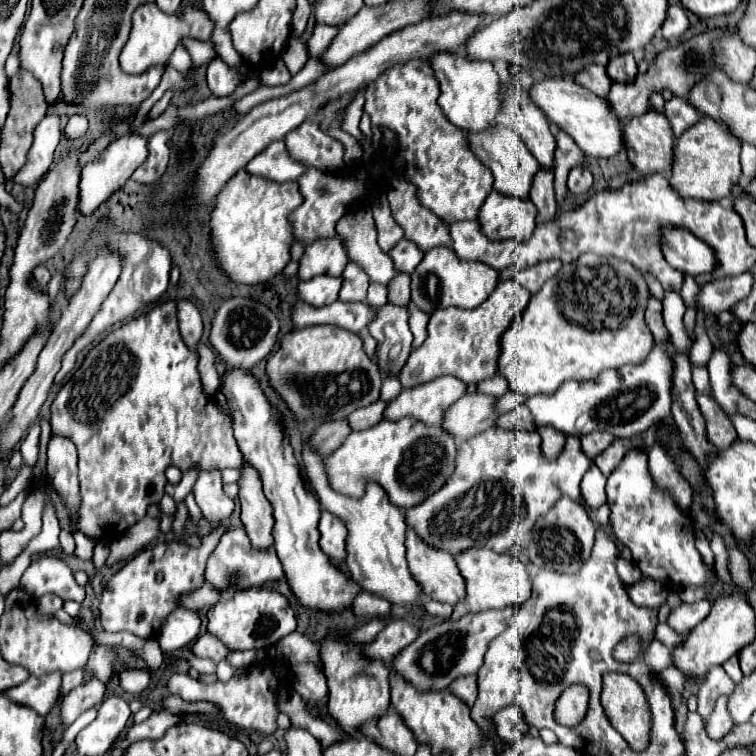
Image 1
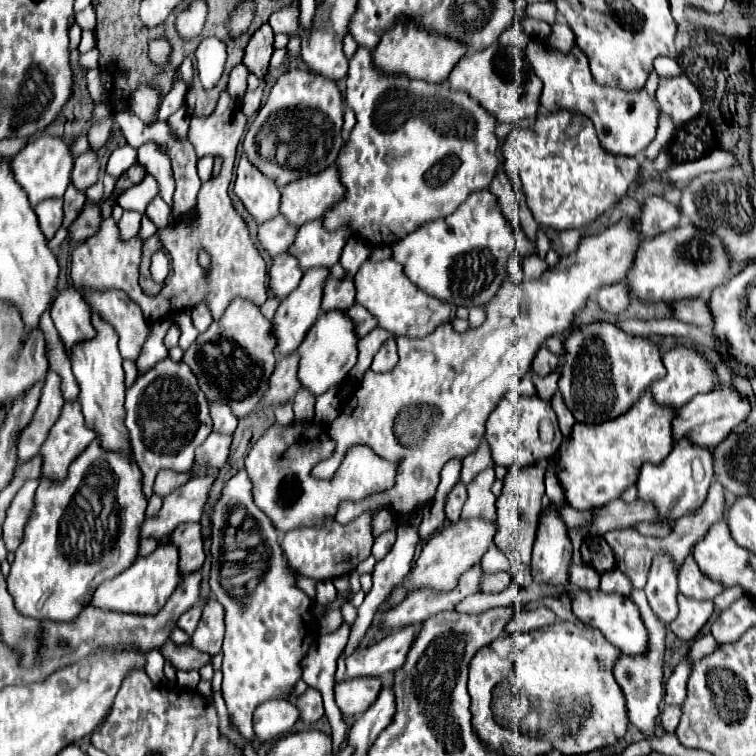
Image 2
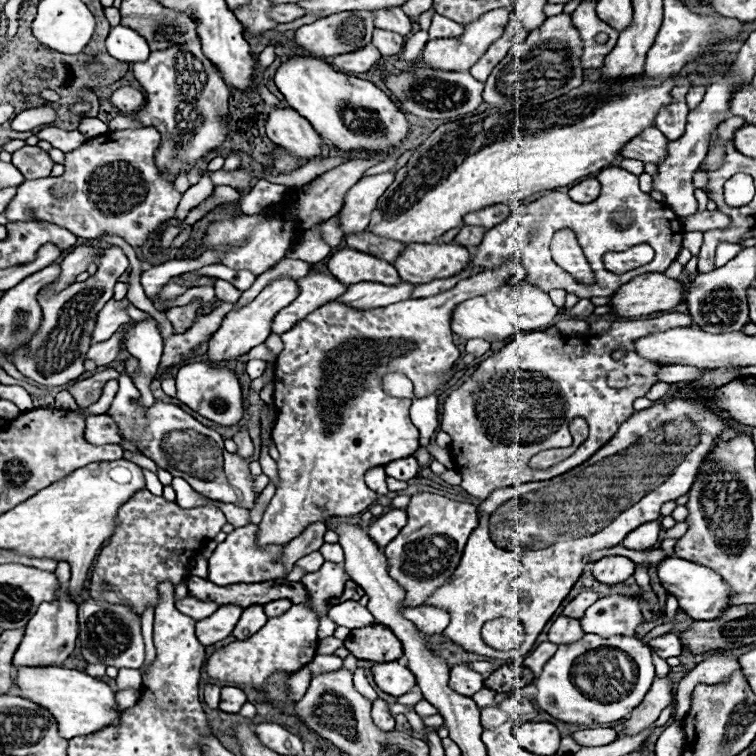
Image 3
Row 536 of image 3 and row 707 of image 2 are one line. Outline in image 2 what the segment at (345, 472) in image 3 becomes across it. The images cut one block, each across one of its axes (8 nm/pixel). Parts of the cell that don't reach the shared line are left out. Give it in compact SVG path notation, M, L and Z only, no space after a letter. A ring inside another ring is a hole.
M264 702L254 710L254 736L266 744L286 734L296 724L296 706L292 702Z

